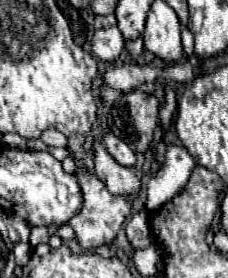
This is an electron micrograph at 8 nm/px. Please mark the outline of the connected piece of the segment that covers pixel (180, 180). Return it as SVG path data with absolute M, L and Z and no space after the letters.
M167 145L165 163L151 177L147 185L147 209L159 209L163 203L169 203L181 189L187 185L195 159L185 147Z

